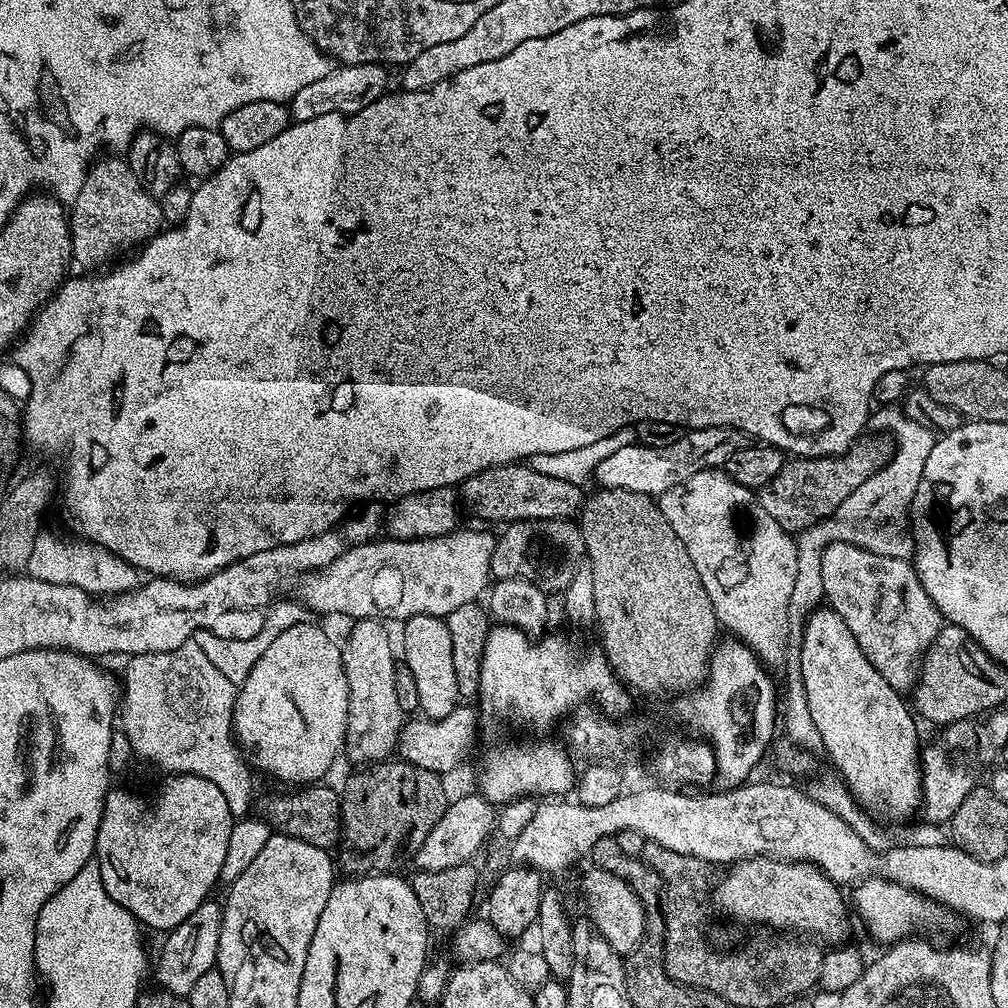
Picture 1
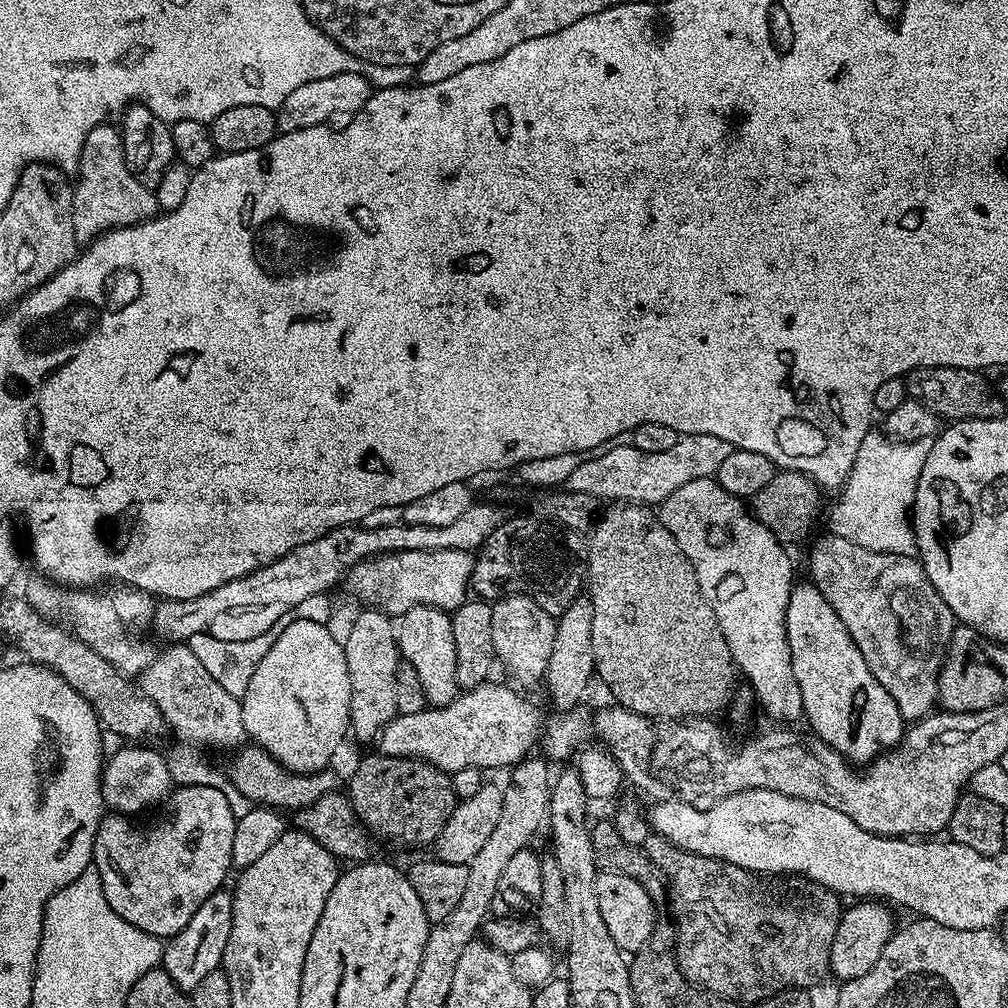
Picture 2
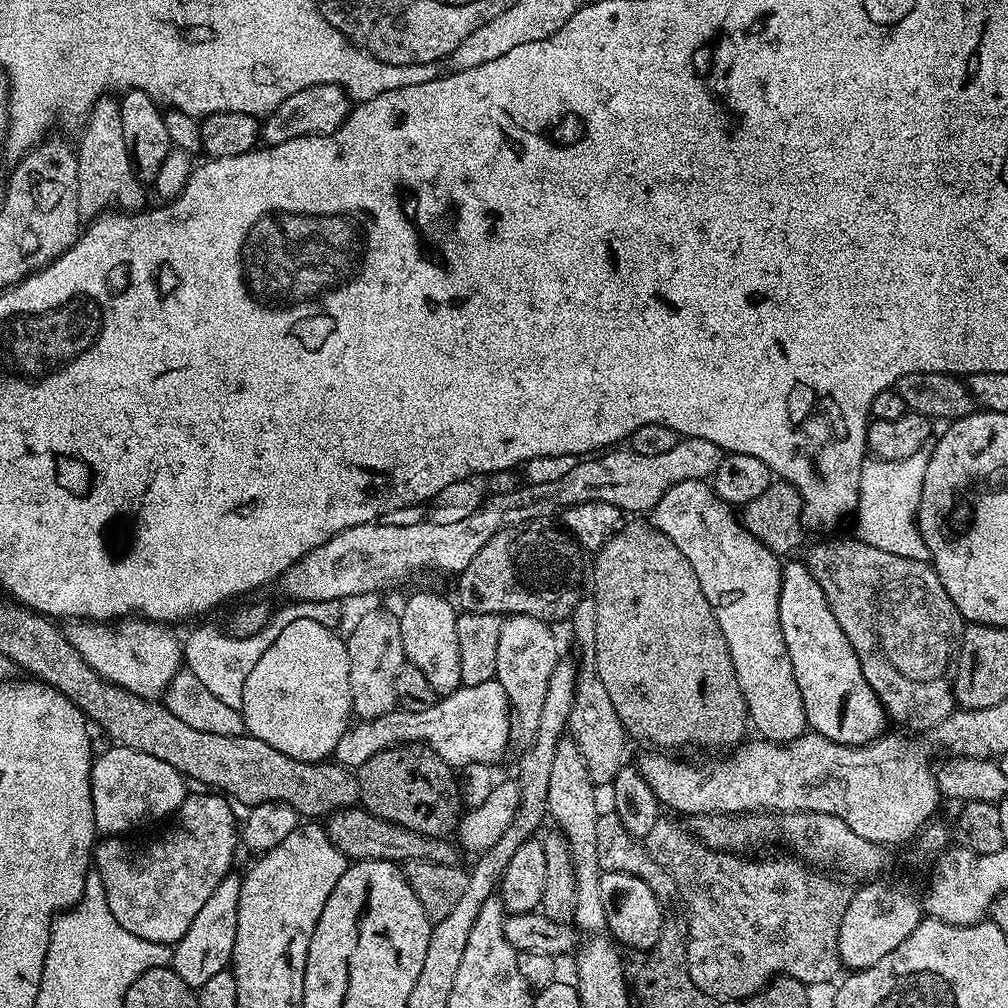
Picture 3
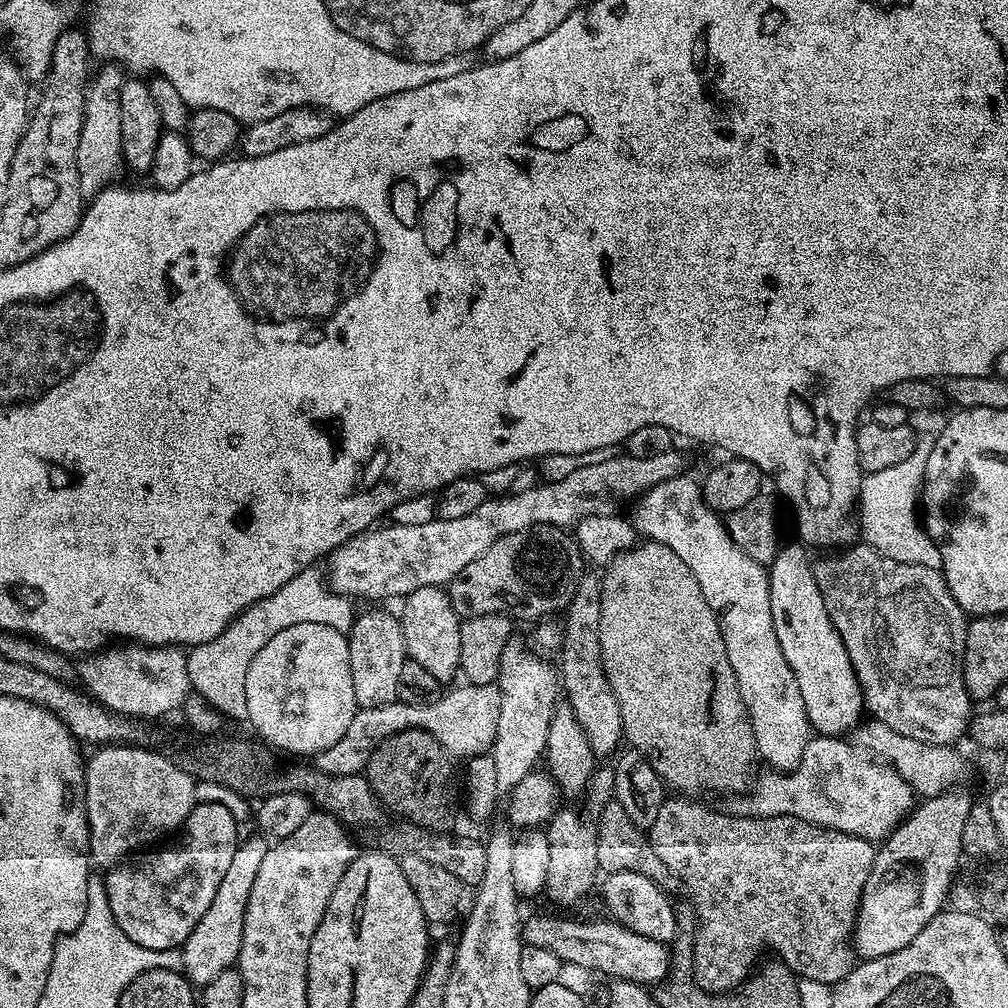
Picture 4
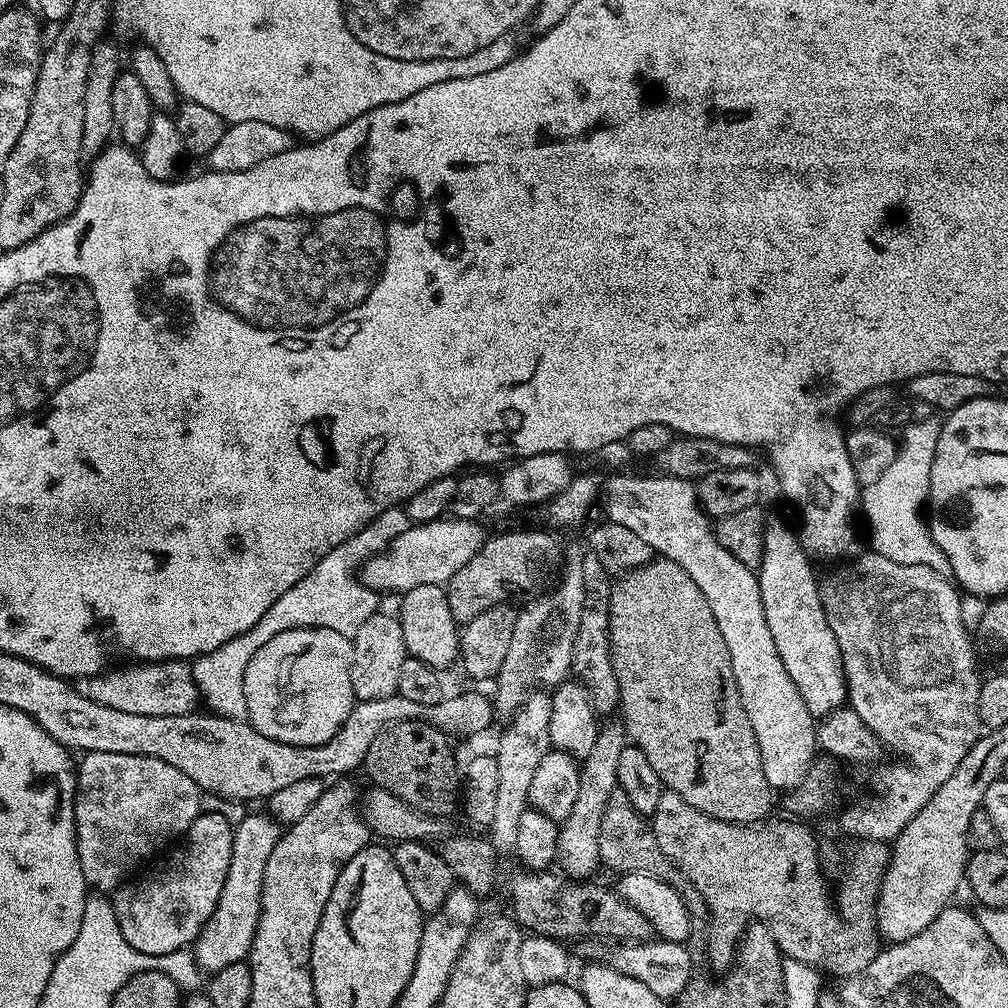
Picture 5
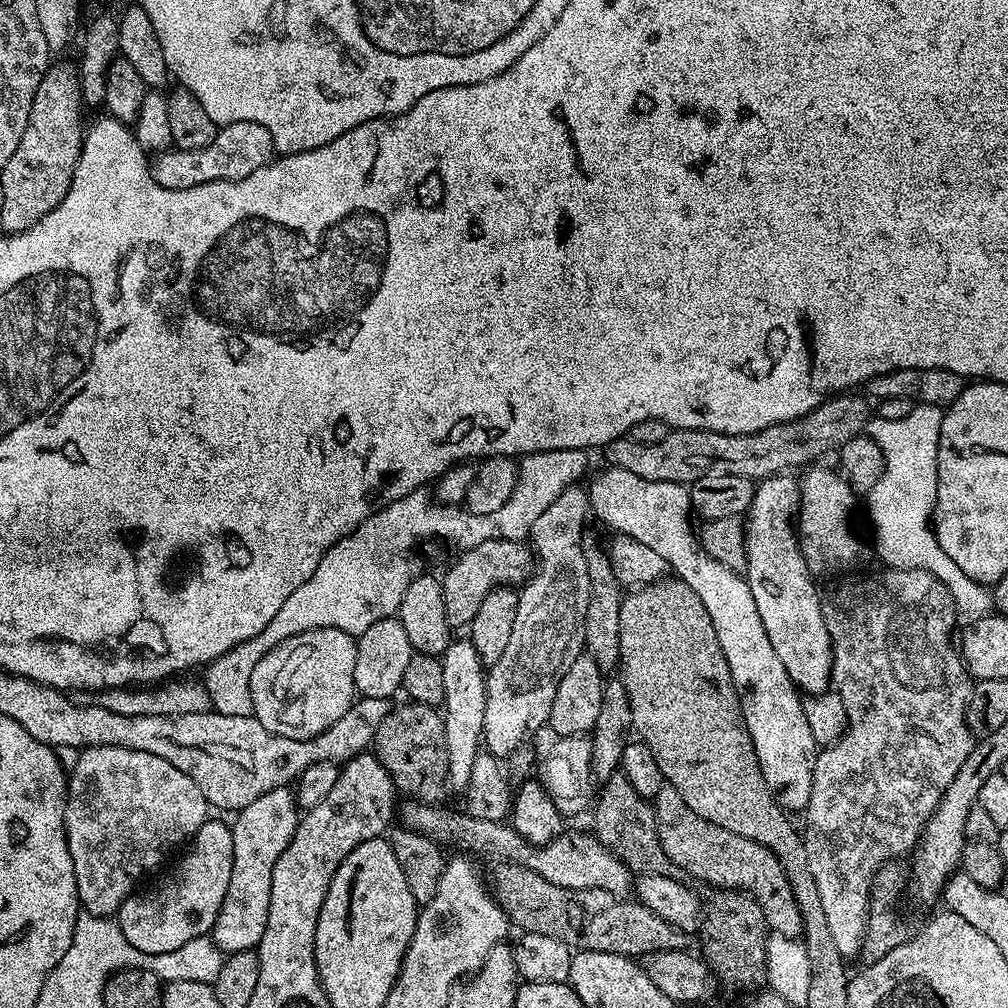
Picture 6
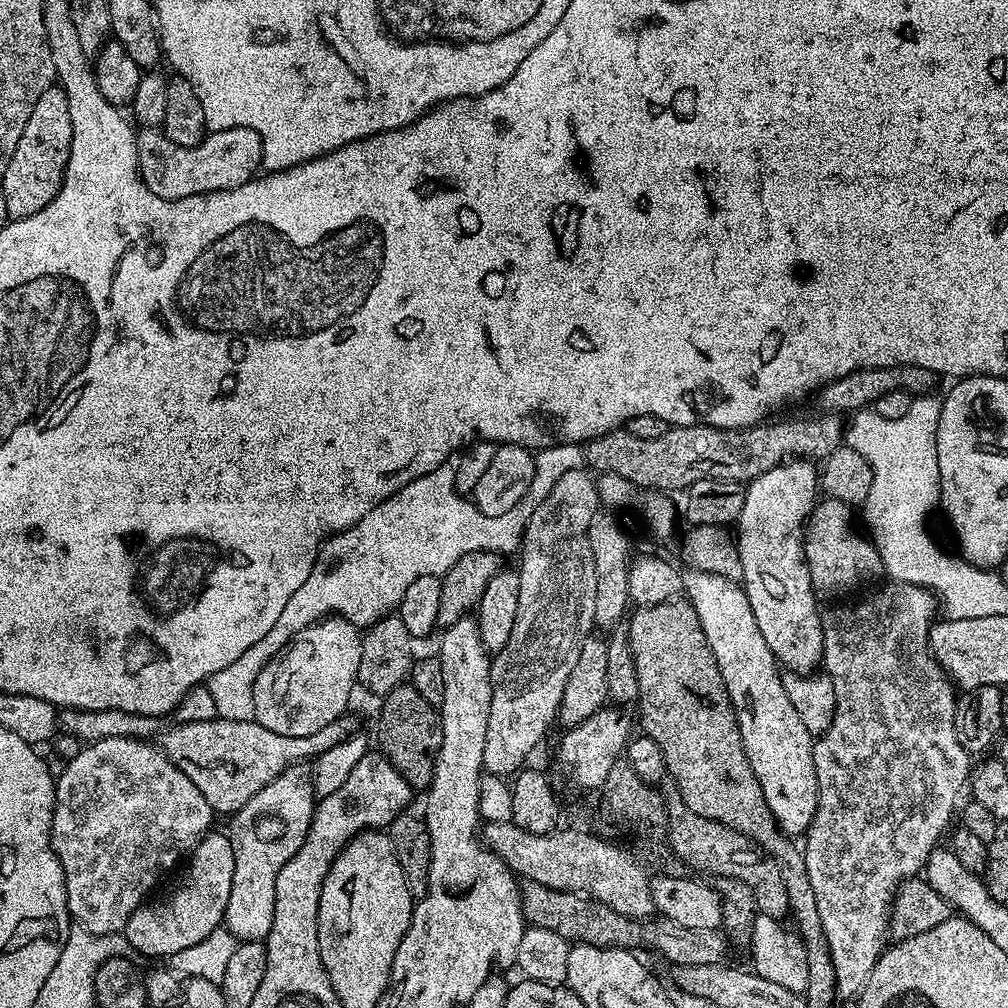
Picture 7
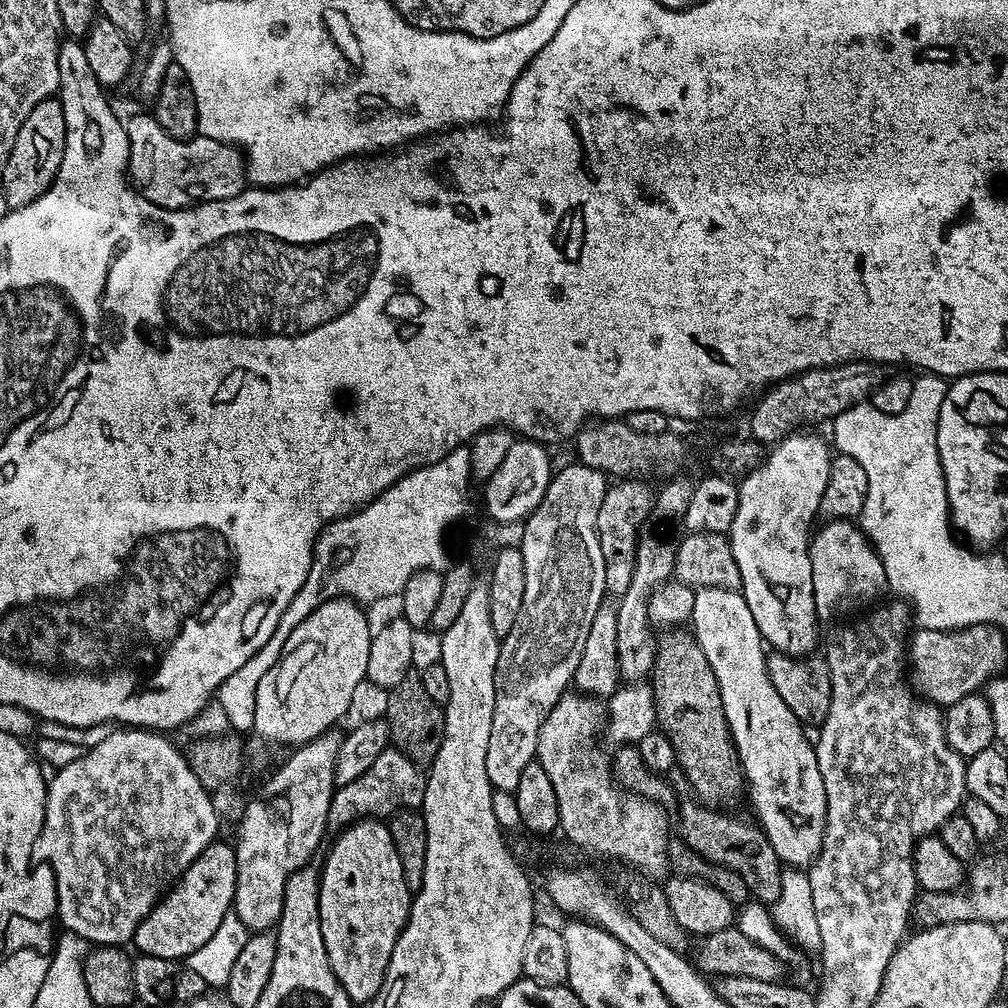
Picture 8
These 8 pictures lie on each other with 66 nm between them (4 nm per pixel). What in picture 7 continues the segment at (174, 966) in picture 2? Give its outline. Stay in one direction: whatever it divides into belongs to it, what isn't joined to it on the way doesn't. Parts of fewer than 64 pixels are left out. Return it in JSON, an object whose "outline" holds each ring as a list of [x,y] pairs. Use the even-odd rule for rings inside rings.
{"outline":[[[292,764],[278,778],[274,778],[274,782],[262,786],[262,790],[258,790],[258,794],[242,806],[242,810],[231,813],[232,825],[227,825],[226,831],[232,837],[234,846],[234,882],[230,882],[230,902],[226,902],[223,927],[233,932],[237,941],[267,941],[274,922],[274,886],[278,886],[278,873],[290,858],[294,858],[294,854],[298,854],[302,842],[306,842],[317,803],[309,765]]]}

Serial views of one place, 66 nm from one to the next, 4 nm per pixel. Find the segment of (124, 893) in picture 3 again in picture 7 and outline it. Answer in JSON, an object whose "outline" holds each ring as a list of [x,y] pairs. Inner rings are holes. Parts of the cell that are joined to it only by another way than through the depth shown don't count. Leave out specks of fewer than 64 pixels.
{"outline":[[[208,831],[196,843],[196,847],[192,849],[183,865],[184,873],[181,874],[176,889],[165,900],[149,899],[141,904],[138,910],[134,910],[134,914],[130,914],[122,935],[128,940],[129,949],[133,953],[136,951],[141,952],[144,956],[171,958],[174,954],[187,950],[189,946],[198,946],[202,938],[206,938],[215,928],[223,925],[226,902],[230,902],[230,882],[234,882],[234,846],[232,837],[227,831],[216,831]]]}

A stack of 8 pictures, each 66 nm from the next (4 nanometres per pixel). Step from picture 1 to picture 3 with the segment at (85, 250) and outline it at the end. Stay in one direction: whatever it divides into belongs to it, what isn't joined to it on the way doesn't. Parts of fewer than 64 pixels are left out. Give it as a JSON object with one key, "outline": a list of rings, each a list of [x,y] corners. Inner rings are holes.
{"outline":[[[105,94],[83,121],[84,133],[74,151],[78,162],[78,210],[81,217],[95,218],[109,210],[140,210],[145,207],[145,185],[132,169],[132,159],[122,134],[120,101]]]}

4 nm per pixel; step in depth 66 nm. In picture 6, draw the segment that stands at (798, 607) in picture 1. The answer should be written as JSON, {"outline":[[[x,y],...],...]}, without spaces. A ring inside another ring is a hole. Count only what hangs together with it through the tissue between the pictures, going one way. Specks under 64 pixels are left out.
{"outline":[[[917,404],[906,418],[895,422],[872,418],[866,435],[884,455],[884,469],[866,494],[868,516],[876,531],[876,552],[890,568],[917,568],[934,574],[950,590],[952,600],[961,613],[988,614],[993,611],[992,592],[974,578],[962,574],[954,562],[938,546],[935,531],[930,527],[932,509],[938,490],[938,438],[945,409]]]}

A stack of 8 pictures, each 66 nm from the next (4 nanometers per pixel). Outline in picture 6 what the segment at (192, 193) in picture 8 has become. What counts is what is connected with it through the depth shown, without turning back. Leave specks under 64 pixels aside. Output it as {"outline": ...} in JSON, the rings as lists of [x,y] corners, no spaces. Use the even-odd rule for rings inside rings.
{"outline":[[[234,122],[217,131],[208,146],[200,150],[165,150],[151,161],[152,176],[170,190],[186,190],[190,186],[202,186],[215,180],[241,180],[246,174],[254,174],[263,164],[273,159],[274,149],[270,130],[258,122]]]}

